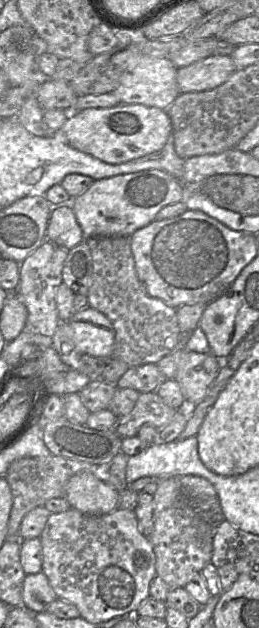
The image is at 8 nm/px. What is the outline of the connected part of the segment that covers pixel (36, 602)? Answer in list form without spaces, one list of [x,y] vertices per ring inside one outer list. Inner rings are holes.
[[[40,571],[25,576],[22,589],[24,606],[32,612],[46,612],[47,606],[58,597],[46,575]]]

